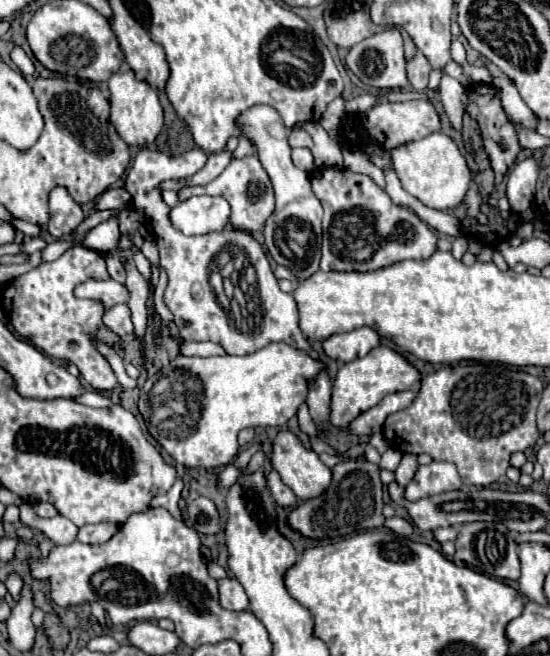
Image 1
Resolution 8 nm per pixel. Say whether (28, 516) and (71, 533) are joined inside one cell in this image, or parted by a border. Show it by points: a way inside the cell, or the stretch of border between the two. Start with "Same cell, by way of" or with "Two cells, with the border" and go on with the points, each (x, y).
Same cell, by way of (53, 530)

